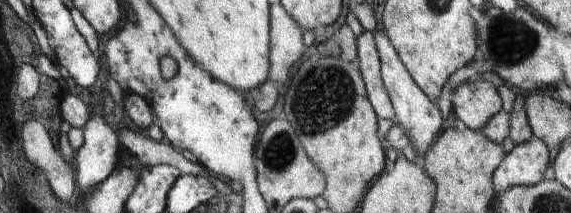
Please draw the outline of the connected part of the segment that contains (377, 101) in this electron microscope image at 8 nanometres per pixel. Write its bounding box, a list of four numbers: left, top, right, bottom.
[356,31,394,121]

